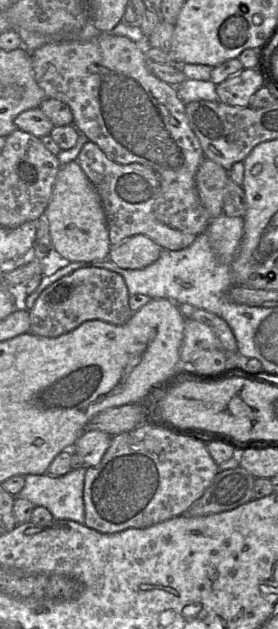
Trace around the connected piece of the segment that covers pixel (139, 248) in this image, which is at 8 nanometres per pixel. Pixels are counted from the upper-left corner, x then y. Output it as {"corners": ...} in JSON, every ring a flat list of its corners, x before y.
{"corners":[[145,235,131,236,112,246,108,259,122,269,143,269,154,263,163,248]]}

